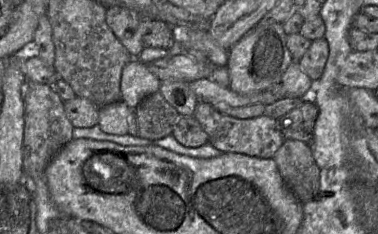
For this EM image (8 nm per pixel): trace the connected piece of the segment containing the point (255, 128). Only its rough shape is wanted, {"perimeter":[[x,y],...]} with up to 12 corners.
{"perimeter":[[199,102],[194,118],[222,153],[273,158],[277,120],[238,119]]}

